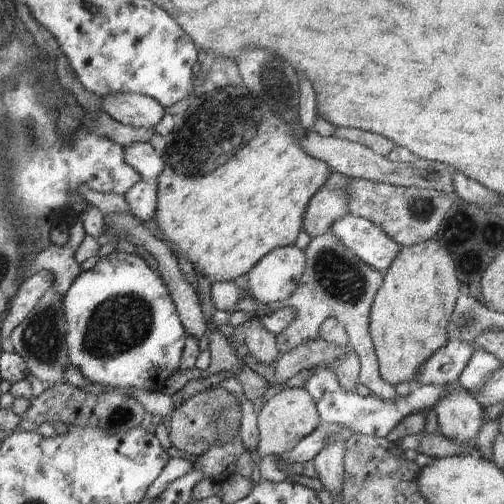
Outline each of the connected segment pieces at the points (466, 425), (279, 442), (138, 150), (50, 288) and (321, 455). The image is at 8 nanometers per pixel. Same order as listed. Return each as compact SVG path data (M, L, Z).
M459 382L447 384L446 388L448 392L434 408L438 421L437 433L458 444L476 440L483 425L484 409Z
M304 386L284 388L280 392L273 392L256 415L259 434L256 450L260 456L277 457L294 450L296 444L314 432L322 421L316 408L316 402L306 392Z
M134 142L124 148L124 160L140 173L145 181L158 181L160 172L164 170L162 153L158 153L150 143Z
M49 284L40 298L40 302L32 308L32 312L12 331L11 349L26 360L29 374L36 376L40 382L56 385L64 382L65 365L70 363L66 352L66 319L62 298L53 284Z
M330 440L313 458L318 479L332 498L341 498L344 480L344 444L347 440Z

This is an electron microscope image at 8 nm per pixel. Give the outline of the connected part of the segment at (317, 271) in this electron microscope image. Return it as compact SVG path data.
M332 232L311 239L303 252L306 256L306 270L300 278L300 284L288 300L280 302L281 307L288 306L296 310L296 316L288 328L275 336L280 354L290 352L292 348L308 340L316 340L320 337L320 326L327 318L338 319L348 333L349 347L358 355L361 364L360 382L370 390L371 396L377 396L380 400L394 400L397 396L396 390L380 376L369 330L371 306L375 294L382 286L383 274L354 256L352 250L348 250Z

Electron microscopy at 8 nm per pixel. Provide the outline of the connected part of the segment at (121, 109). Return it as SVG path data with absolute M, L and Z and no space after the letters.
M128 92L108 94L100 100L100 104L102 111L120 124L146 130L155 129L166 112L153 98Z

